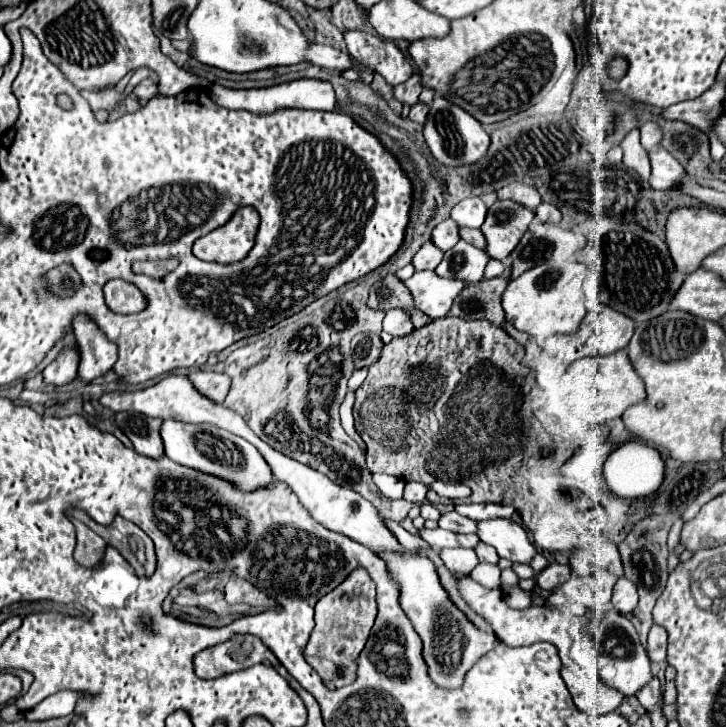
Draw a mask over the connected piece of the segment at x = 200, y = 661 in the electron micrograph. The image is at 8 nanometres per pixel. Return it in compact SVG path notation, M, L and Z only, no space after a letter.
M234 634L230 640L210 646L192 658L194 674L206 680L254 664L270 664L274 668L280 668L276 656L264 646L258 636L252 634Z

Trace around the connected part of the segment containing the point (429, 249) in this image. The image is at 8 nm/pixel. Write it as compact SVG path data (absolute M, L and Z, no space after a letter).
M426 242L426 244L416 252L412 264L414 264L414 268L416 268L418 272L422 272L422 270L434 270L434 268L440 264L442 254L444 254L444 252L438 250L432 242Z

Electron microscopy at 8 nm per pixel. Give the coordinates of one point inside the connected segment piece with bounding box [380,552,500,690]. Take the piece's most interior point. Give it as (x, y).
(450, 644)

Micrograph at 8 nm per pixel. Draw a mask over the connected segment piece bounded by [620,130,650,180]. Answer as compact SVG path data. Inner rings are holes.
M638 130L628 132L620 146L624 150L624 166L634 170L642 180L648 180L650 178L650 160L648 160L646 150L640 146Z

